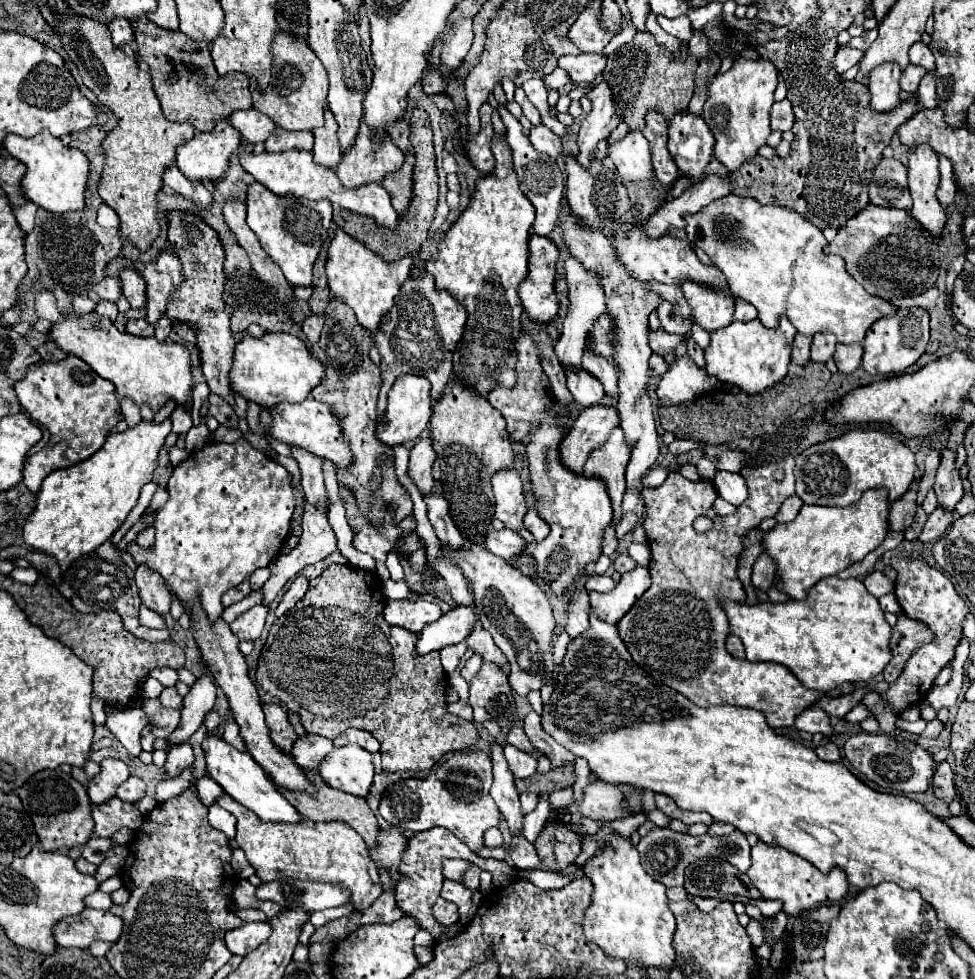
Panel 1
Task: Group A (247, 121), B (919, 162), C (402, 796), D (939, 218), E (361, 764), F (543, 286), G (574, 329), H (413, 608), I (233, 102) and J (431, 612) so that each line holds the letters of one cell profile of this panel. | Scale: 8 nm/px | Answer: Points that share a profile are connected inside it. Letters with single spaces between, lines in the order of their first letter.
A
B D
C
E
F
G
H J
I

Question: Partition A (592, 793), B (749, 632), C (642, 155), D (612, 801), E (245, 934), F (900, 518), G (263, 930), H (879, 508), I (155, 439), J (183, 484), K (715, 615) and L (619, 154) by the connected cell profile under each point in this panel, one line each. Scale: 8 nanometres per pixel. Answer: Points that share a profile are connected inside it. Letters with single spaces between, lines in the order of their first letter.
A D
B
C L
E G
F
H
I
J
K

